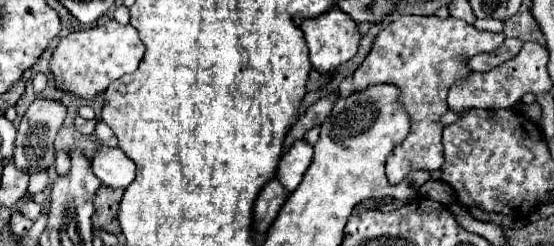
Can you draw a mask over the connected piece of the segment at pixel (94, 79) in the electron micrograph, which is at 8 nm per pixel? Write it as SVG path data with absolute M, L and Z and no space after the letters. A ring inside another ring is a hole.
M110 19L92 29L68 33L66 37L62 37L52 53L48 67L58 89L88 101L106 91L112 81L120 79L126 73L134 73L142 57L144 43L140 41L136 29L132 25L120 25L118 21Z

